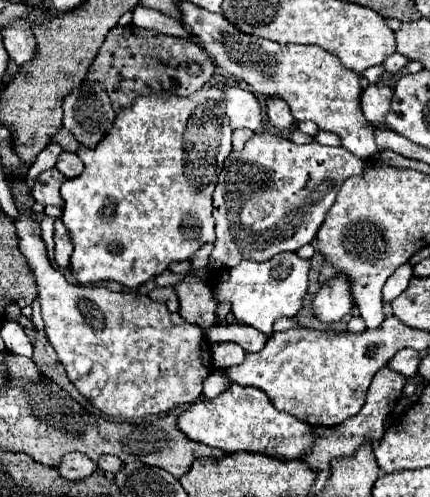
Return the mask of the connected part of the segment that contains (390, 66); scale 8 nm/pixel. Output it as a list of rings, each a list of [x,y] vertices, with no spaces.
[[[394,53],[394,55],[390,55],[390,59],[384,61],[384,67],[386,67],[388,73],[398,73],[400,69],[404,69],[404,67],[408,65],[408,61],[410,61],[410,59],[406,59],[404,55]]]

